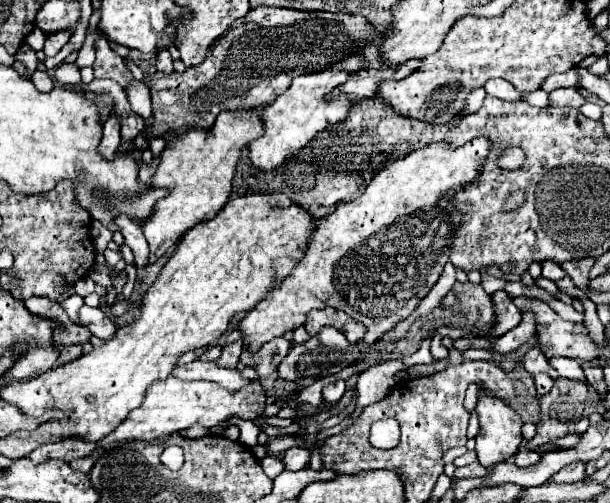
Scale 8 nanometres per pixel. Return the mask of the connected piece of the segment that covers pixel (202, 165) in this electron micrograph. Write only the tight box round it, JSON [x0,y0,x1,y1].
[142,108,264,264]

